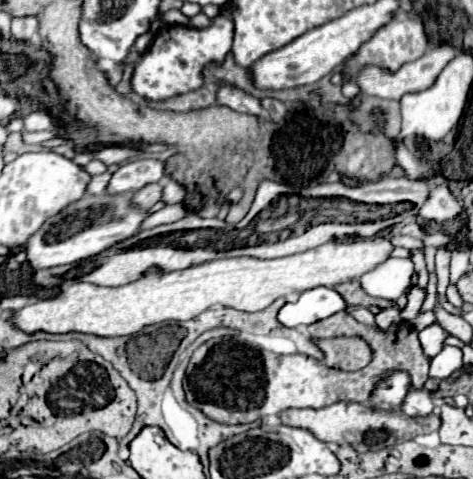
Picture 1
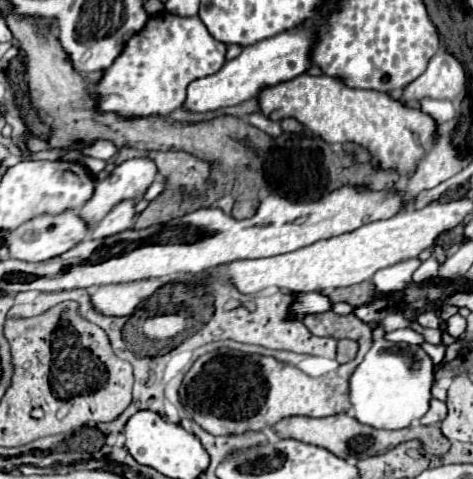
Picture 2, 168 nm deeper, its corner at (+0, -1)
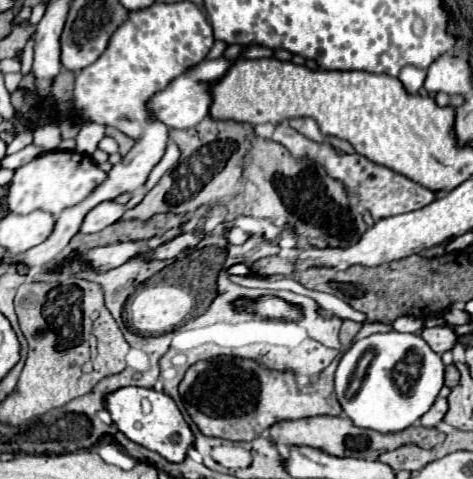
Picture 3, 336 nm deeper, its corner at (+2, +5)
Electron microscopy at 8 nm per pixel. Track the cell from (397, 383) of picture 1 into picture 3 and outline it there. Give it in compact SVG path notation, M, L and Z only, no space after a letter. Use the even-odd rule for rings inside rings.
M387 332L387 334L373 334L363 340L357 340L341 358L337 372L335 372L335 392L339 398L341 408L345 414L353 420L359 428L373 428L379 432L399 432L407 426L413 426L435 402L439 396L439 390L443 388L443 362L441 358L429 348L429 344L419 334L399 334L399 332ZM365 350L373 352L373 358L365 372L357 374L357 364Z

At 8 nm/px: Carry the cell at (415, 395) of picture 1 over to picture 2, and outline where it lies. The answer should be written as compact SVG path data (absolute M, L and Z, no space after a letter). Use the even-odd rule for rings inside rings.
M433 398L429 412L421 418L421 424L439 424L445 416L447 416L447 406L445 406L445 402Z

